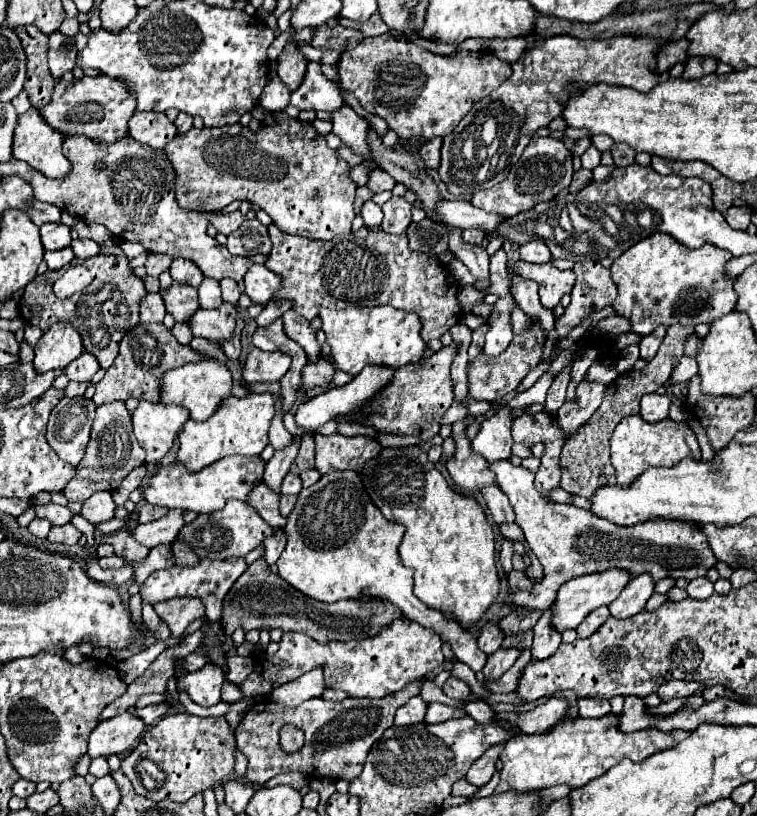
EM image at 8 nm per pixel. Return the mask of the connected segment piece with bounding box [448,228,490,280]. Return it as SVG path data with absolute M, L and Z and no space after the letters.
M448 228L448 234L452 234L452 238L448 238L448 246L452 246L452 254L470 268L470 272L476 276L476 280L488 278L490 274L488 274L488 252L486 252L486 248L466 244L462 240L460 228Z

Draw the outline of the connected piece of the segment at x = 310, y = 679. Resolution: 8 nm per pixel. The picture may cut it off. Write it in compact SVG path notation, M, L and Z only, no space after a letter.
M312 670L312 672L296 678L294 682L280 686L276 692L270 694L270 700L278 702L282 706L298 706L308 699L320 697L322 692L324 692L322 672Z

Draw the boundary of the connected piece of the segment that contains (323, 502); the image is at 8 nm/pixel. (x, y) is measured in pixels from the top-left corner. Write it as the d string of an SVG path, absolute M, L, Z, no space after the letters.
M352 470L332 472L320 478L310 488L298 494L298 502L286 522L288 544L276 566L278 576L302 594L320 602L338 602L342 598L358 598L362 594L390 600L406 618L432 628L442 640L448 640L456 658L480 672L486 654L476 646L470 632L462 630L456 620L446 620L438 610L424 606L412 596L412 570L404 568L398 556L398 544L404 536L404 526L382 518L370 502L360 476Z

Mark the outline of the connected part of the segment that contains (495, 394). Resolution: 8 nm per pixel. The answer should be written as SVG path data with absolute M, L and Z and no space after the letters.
M530 318L530 320L532 320L530 330L520 336L514 336L510 346L500 356L488 358L486 354L480 354L472 362L468 362L468 394L470 394L470 398L488 402L499 400L507 393L514 391L524 376L532 368L538 366L538 362L542 358L546 334L544 334L544 330L540 330L540 322L536 322L536 318Z

